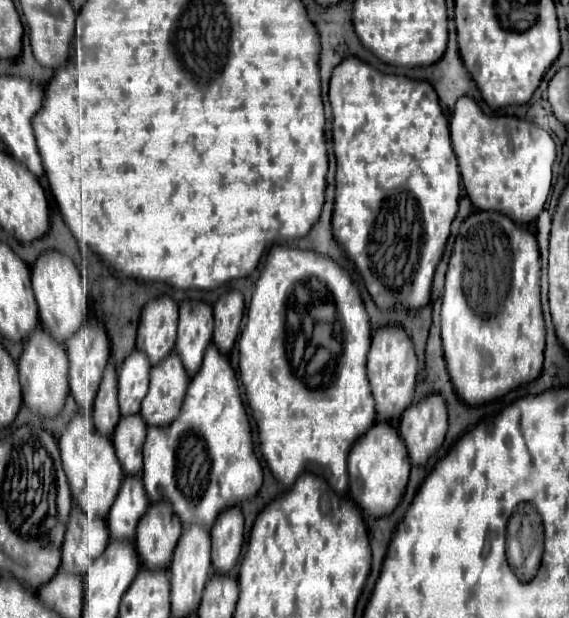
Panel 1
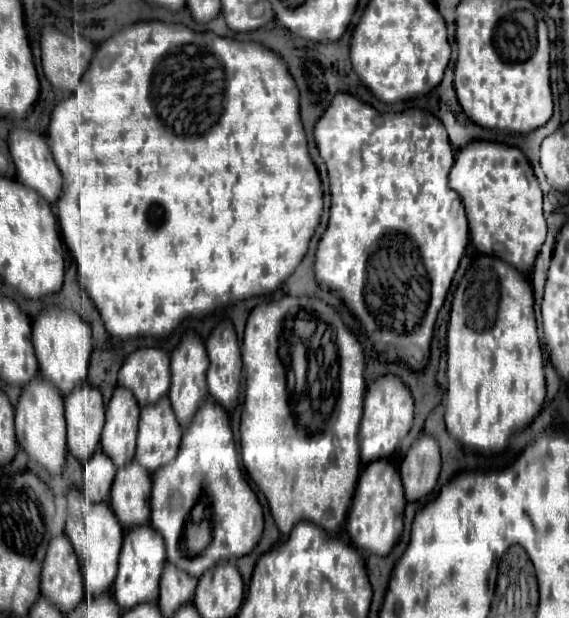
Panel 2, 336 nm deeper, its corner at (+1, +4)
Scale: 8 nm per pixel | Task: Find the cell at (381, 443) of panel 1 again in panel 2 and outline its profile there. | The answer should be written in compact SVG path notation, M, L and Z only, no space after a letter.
M378 459L364 465L356 487L356 495L348 513L348 525L346 525L352 545L360 549L368 549L380 557L388 555L402 533L404 505L406 505L404 487L400 483L400 475L396 467L386 459Z

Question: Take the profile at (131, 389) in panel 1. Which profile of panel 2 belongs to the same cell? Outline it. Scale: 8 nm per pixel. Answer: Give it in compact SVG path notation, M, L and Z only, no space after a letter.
M118 385L106 407L106 423L100 441L100 447L110 455L116 467L122 467L134 457L138 415L140 407L132 391Z

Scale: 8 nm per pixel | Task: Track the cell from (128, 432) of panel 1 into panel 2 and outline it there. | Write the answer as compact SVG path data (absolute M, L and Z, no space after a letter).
M136 459L116 471L110 491L110 505L124 529L132 527L132 523L148 523L150 491L152 477L140 463L136 463Z

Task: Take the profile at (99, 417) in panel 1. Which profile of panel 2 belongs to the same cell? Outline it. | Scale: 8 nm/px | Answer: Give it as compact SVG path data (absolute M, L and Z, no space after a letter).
M98 447L94 455L84 463L84 483L82 483L84 495L94 503L108 501L108 491L112 487L114 473L116 473L116 465Z

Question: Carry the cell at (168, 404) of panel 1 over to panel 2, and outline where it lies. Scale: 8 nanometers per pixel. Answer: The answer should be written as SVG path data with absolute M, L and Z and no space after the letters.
M168 397L148 405L140 413L136 461L150 473L168 465L180 447L182 427L178 425Z

